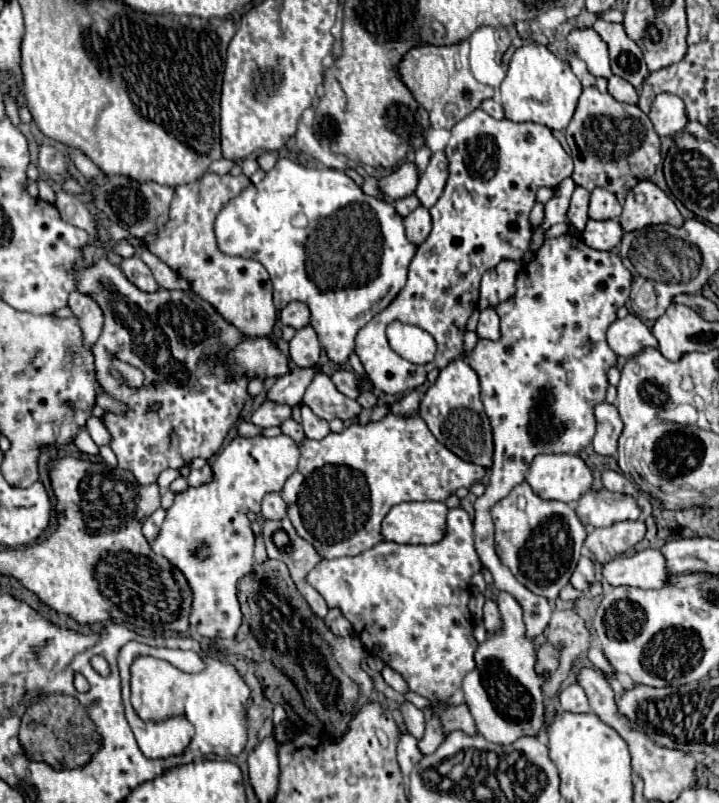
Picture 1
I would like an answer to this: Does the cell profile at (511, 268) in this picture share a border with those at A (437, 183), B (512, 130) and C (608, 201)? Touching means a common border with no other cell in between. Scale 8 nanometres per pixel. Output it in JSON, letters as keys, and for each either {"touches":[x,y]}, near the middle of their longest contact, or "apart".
{"A":"apart","B":{"touches":[488,270]},"C":"apart"}

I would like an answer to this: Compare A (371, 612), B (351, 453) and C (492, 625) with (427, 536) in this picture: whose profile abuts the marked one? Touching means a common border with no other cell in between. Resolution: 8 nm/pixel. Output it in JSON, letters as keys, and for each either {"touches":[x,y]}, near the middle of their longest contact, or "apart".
{"A":{"touches":[422,544]},"B":{"touches":[404,502]},"C":"apart"}

